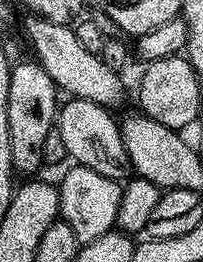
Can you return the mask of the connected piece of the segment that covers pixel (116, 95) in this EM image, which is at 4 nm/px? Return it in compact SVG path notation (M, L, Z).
M27 16L23 22L23 34L31 45L34 61L39 63L64 95L89 100L99 106L115 108L123 98L123 82L120 71L109 68L100 55L89 52L77 40L74 29L68 24L57 24L38 16Z

